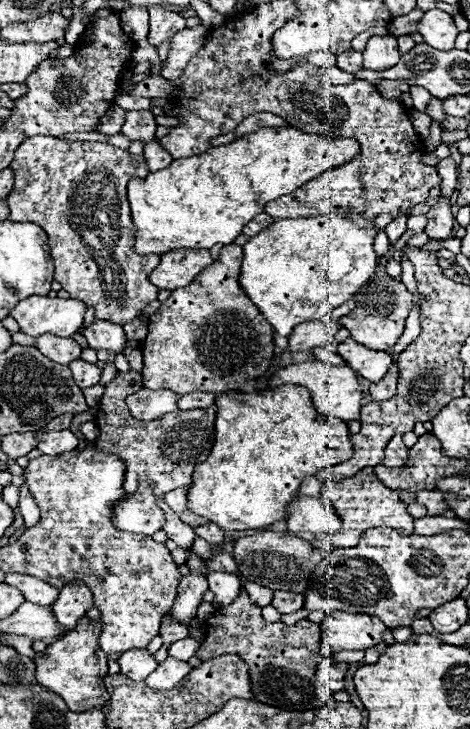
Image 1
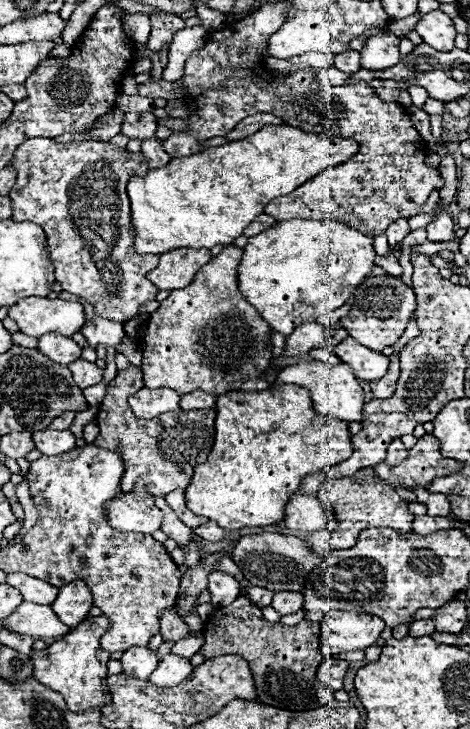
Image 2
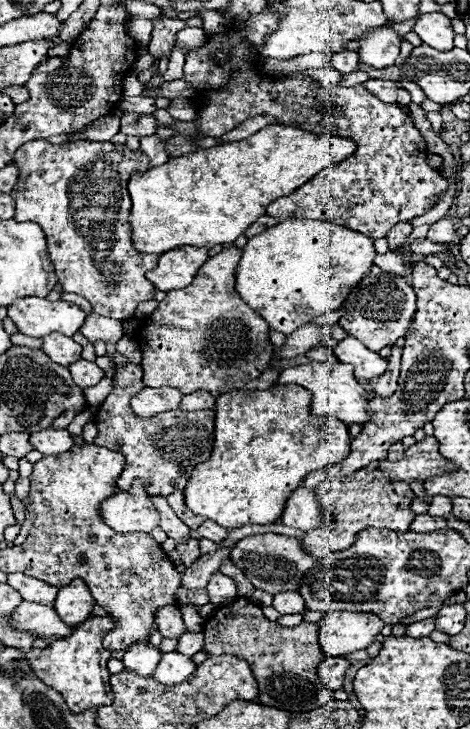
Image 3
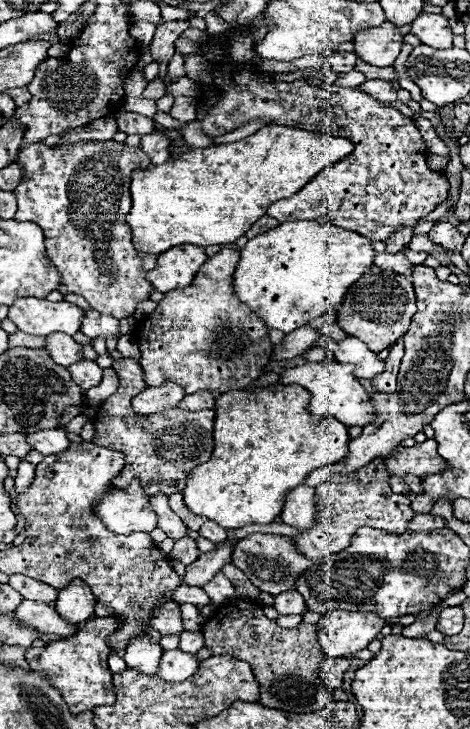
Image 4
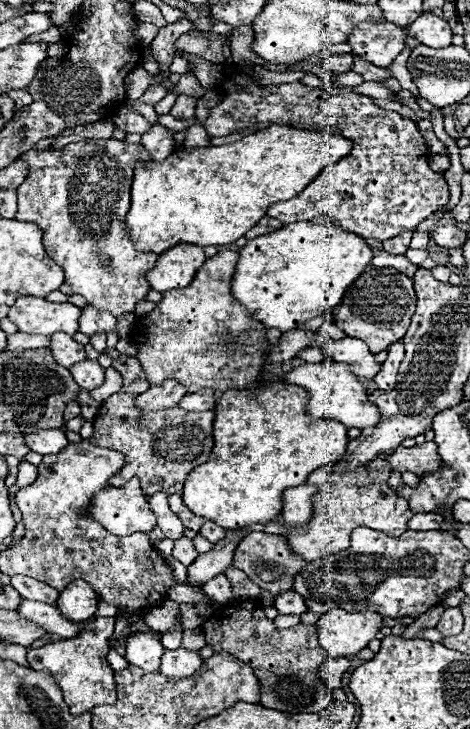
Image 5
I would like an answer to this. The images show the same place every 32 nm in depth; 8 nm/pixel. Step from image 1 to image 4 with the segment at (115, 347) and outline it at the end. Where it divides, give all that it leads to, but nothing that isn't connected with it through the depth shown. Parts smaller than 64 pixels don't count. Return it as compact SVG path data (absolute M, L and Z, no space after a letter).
M88 310L82 320L82 334L86 334L90 340L94 338L120 338L120 322L116 318L110 318L106 314L98 314L94 310Z

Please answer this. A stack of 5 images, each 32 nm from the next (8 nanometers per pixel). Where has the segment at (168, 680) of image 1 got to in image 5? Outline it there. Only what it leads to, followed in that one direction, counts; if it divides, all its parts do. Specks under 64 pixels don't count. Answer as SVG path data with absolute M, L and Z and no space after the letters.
M184 648L166 650L160 662L160 674L170 680L182 680L198 672L200 666L202 666L202 658L198 652L184 650Z

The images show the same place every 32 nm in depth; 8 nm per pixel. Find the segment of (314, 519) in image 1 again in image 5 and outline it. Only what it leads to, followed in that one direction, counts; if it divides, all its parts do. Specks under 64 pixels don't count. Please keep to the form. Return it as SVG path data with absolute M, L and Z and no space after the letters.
M300 484L284 492L282 518L288 526L306 526L312 518L312 496L318 488L310 484Z

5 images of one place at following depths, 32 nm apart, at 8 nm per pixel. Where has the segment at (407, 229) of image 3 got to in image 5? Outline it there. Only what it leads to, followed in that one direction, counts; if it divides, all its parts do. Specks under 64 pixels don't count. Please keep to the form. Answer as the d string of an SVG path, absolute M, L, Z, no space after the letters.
M406 230L406 232L402 232L402 234L394 236L394 238L388 238L386 242L382 242L384 244L384 252L388 252L388 254L404 254L408 250L412 234L414 234L412 230Z

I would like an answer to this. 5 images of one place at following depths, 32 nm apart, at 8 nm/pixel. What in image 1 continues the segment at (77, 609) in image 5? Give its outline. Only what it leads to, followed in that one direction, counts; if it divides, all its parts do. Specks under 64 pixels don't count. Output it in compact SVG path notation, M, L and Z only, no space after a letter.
M70 582L60 590L60 596L50 610L64 630L72 630L78 620L92 608L92 604L92 592L88 586L82 582Z

